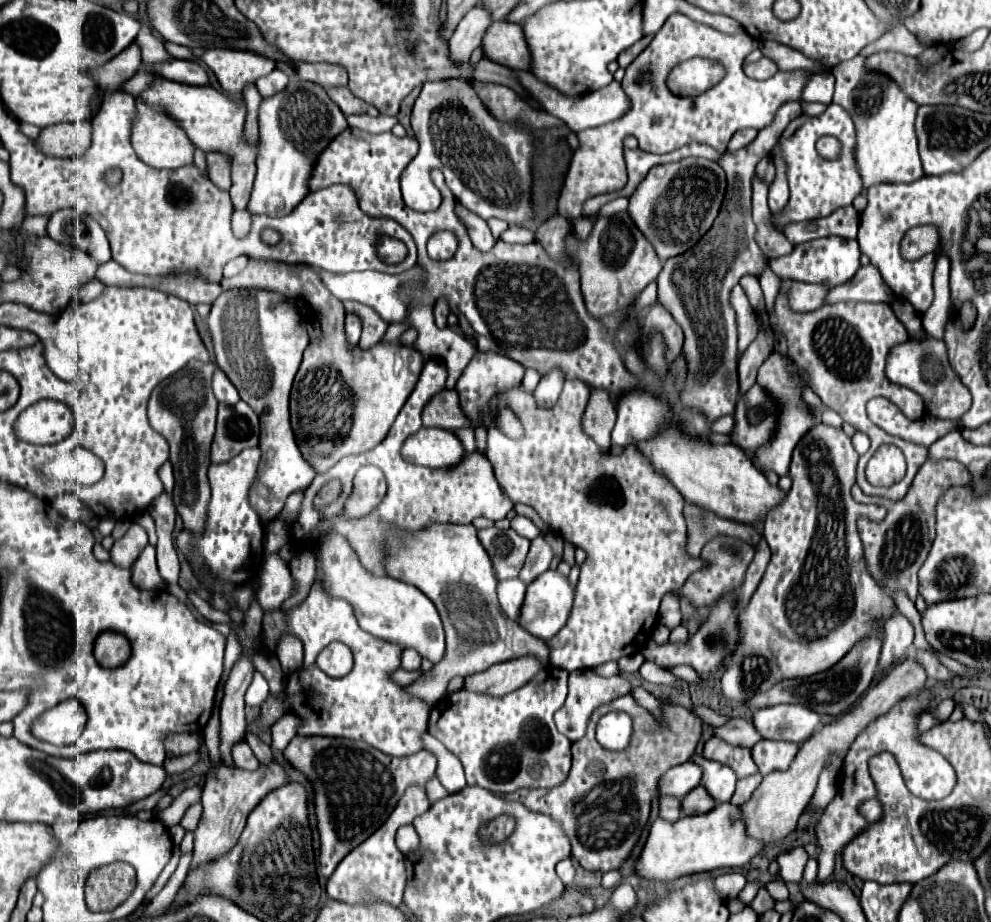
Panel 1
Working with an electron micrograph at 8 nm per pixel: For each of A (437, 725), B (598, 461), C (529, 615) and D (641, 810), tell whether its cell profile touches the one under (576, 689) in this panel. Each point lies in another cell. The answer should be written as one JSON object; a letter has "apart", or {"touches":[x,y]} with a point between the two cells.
{"A":{"touches":[561,707]},"B":{"touches":[581,668]},"C":"apart","D":{"touches":[594,709]}}

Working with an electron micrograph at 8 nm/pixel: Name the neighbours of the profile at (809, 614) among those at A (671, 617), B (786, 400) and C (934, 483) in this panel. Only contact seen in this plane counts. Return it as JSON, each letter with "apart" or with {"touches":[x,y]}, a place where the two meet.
{"A":"apart","B":{"touches":[797,443]},"C":{"touches":[868,504]}}

